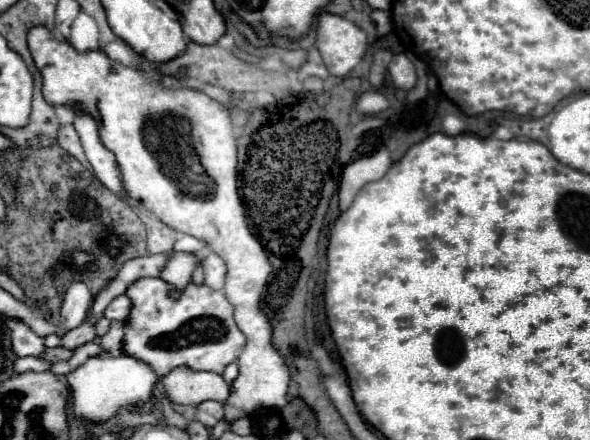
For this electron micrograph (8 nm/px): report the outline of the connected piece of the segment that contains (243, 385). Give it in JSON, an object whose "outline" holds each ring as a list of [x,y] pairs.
{"outline":[[[32,27],[28,31],[28,47],[42,75],[42,95],[50,105],[78,107],[92,115],[96,121],[102,117],[100,141],[116,155],[122,171],[122,181],[126,193],[140,203],[146,211],[154,213],[168,227],[188,233],[204,241],[228,267],[224,295],[234,305],[234,319],[238,329],[246,335],[248,343],[238,357],[240,373],[232,383],[232,395],[226,401],[226,421],[236,421],[240,417],[250,417],[256,409],[282,409],[291,396],[289,383],[291,373],[282,356],[271,343],[272,326],[260,308],[266,280],[272,274],[268,253],[259,237],[250,233],[246,211],[238,193],[238,171],[236,171],[236,139],[232,133],[232,121],[222,103],[200,95],[196,89],[162,89],[156,83],[156,71],[136,71],[112,61],[102,51],[76,51],[68,41],[54,41],[46,27]]]}

